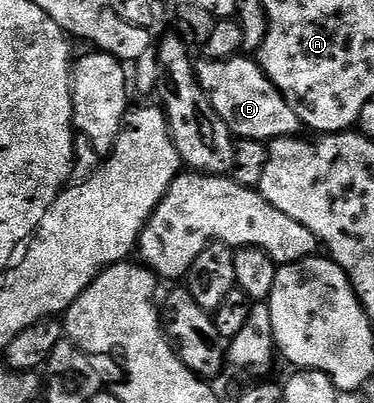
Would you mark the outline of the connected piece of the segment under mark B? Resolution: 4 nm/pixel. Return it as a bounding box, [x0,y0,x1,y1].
[196,53,303,143]

